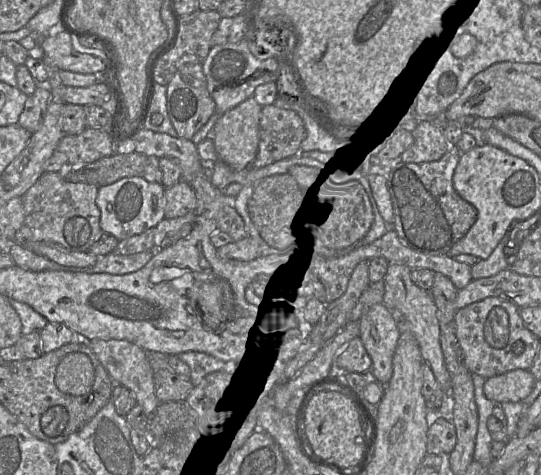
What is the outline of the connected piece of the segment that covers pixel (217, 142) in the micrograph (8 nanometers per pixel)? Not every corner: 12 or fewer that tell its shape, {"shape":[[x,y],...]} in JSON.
{"shape":[[250,97],[221,115],[208,133],[218,158],[250,167],[262,106]]}

